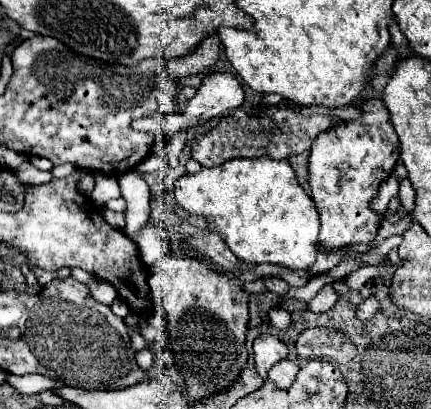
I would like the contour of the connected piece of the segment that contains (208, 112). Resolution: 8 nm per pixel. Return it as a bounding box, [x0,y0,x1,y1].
[132,71,244,137]

